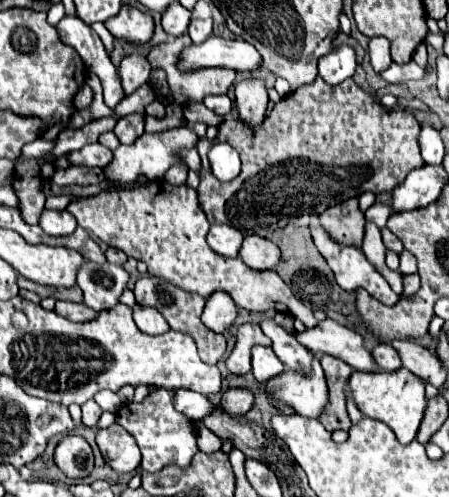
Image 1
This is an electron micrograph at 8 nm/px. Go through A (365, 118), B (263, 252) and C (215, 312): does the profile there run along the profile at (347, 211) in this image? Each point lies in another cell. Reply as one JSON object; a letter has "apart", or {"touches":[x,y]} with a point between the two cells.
{"A":{"touches":[336,203]},"B":"apart","C":"apart"}

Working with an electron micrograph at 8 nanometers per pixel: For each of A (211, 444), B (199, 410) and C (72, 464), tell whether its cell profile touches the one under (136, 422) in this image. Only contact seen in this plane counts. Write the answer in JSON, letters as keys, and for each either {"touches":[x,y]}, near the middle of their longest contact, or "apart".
{"A":{"touches":[195,436]},"B":{"touches":[178,410]},"C":"apart"}

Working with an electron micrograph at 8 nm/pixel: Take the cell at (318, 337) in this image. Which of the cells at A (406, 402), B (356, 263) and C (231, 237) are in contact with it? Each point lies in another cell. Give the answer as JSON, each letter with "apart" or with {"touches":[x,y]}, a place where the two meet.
{"A":{"touches":[366,371]},"B":"apart","C":"apart"}

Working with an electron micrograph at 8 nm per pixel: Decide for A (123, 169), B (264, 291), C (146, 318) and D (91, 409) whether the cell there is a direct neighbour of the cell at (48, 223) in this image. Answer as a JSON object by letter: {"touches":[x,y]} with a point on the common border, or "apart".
{"A":"apart","B":{"touches":[73,216]},"C":"apart","D":"apart"}

